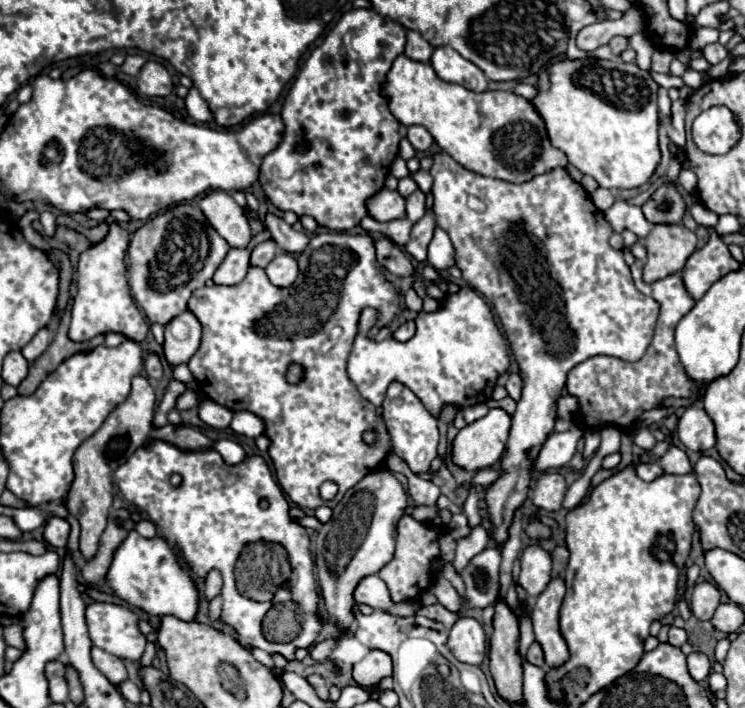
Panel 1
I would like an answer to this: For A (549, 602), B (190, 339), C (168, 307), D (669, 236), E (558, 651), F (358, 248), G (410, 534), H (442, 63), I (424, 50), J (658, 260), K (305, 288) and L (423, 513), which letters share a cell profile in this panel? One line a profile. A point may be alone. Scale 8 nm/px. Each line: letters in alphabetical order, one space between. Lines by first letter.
A E
B
C
D J
F K
G
H
I
L

